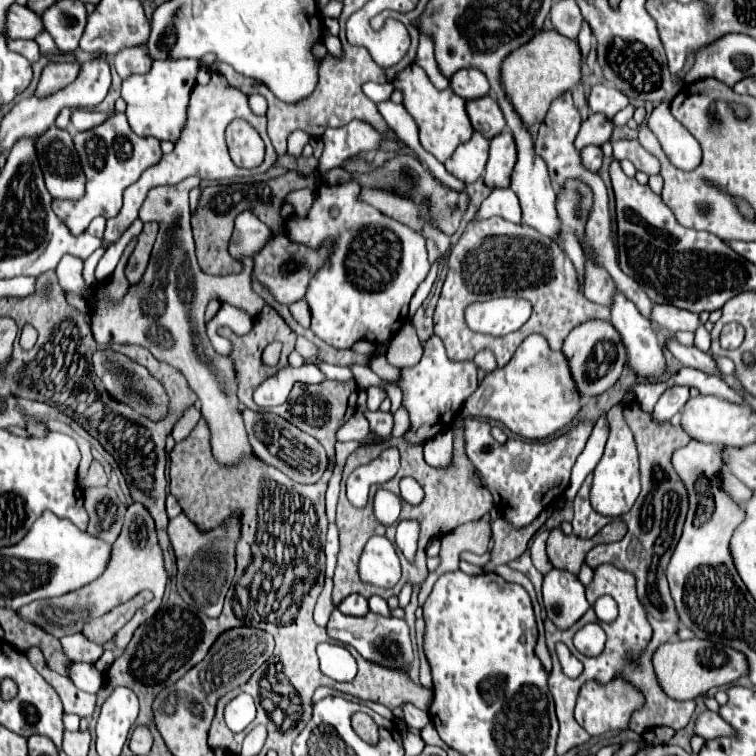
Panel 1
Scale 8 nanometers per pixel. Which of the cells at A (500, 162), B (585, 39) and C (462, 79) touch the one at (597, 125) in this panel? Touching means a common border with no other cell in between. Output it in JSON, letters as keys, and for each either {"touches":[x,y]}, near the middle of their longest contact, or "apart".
{"A":"apart","B":"apart","C":"apart"}

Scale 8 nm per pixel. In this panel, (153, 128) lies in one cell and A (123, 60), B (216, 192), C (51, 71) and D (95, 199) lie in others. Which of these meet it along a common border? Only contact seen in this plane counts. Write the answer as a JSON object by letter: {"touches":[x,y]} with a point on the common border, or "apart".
{"A":{"touches":[140,74]},"B":"apart","C":"apart","D":{"touches":[135,132]}}

